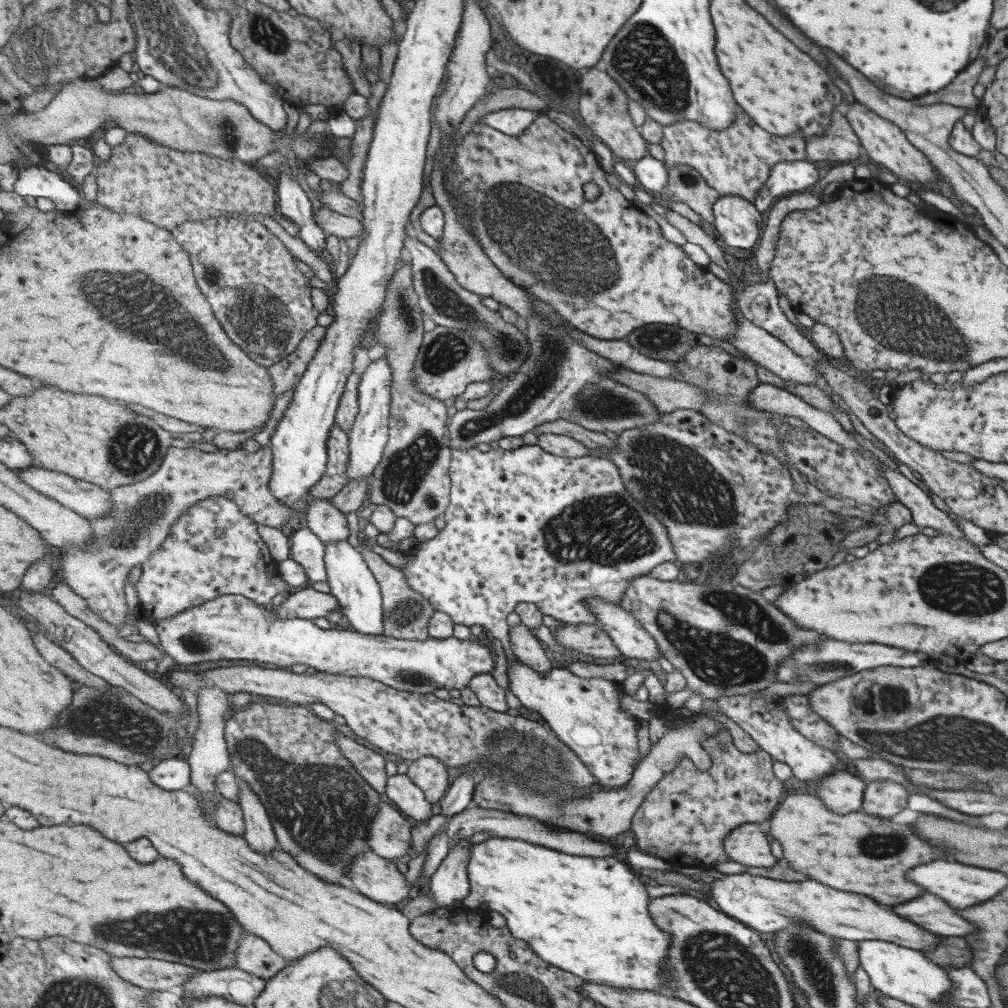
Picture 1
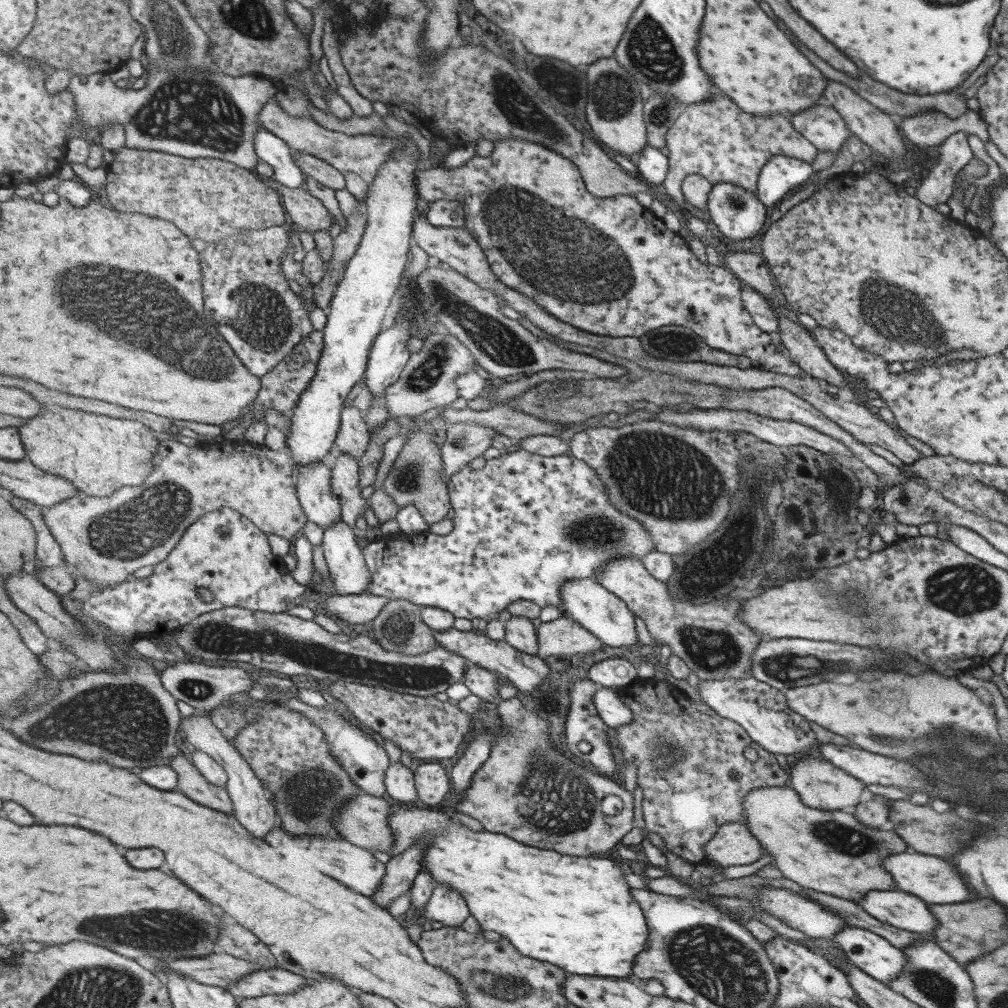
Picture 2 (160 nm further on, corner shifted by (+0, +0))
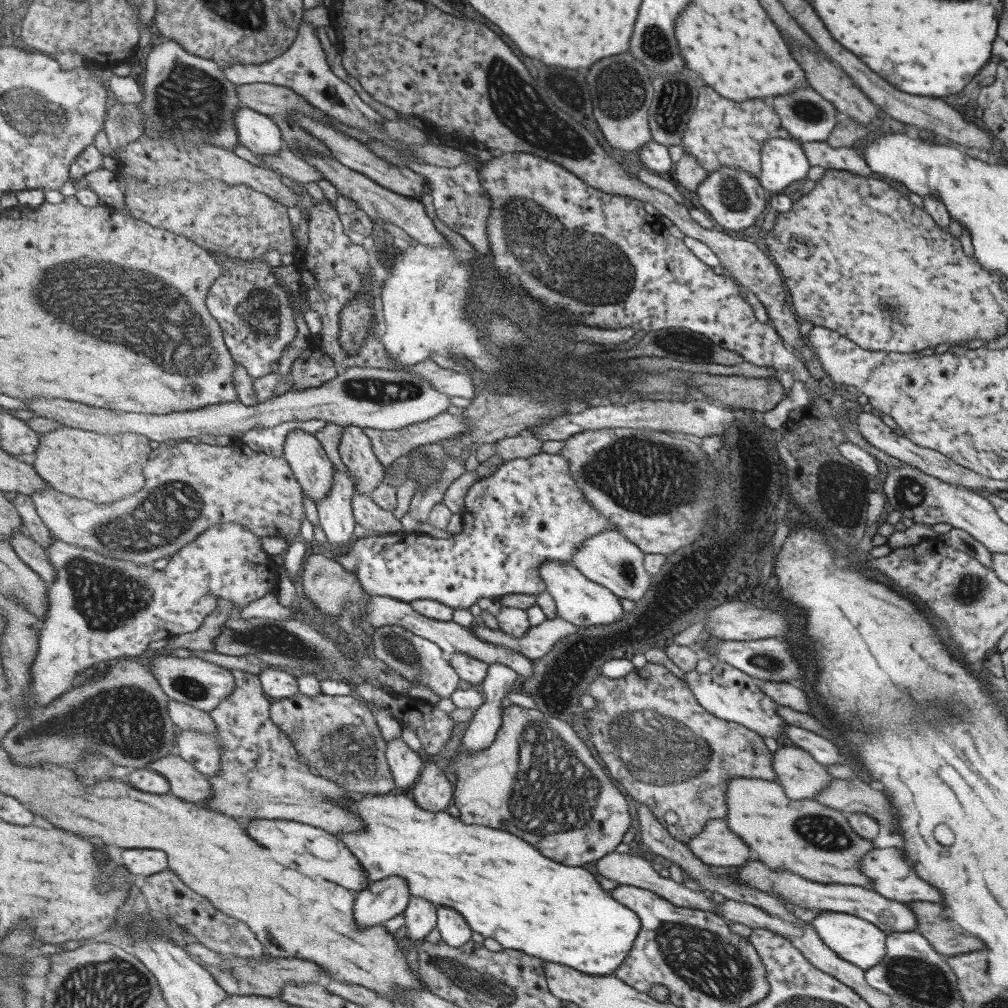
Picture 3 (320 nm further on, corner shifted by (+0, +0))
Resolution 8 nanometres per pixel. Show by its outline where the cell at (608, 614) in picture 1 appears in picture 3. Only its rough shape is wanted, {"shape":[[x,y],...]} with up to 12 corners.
{"shape":[[545,561],[559,616],[578,627],[612,625],[620,597],[575,565]]}

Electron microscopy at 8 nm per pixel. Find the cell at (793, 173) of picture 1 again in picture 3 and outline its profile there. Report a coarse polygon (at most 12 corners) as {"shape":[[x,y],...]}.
{"shape":[[768,138],[759,184],[772,194],[804,181],[800,141]]}

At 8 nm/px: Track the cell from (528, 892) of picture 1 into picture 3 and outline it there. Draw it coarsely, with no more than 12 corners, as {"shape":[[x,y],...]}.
{"shape":[[358,794],[373,883],[475,932],[613,975],[640,915],[523,838]]}

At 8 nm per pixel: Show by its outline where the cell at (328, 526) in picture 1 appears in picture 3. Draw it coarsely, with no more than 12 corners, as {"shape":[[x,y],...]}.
{"shape":[[296,428],[284,457],[317,504],[335,469],[313,432]]}

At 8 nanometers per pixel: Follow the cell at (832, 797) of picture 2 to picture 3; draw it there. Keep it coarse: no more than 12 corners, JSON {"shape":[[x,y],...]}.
{"shape":[[788,743],[771,768],[791,800],[813,799],[835,780],[808,752]]}

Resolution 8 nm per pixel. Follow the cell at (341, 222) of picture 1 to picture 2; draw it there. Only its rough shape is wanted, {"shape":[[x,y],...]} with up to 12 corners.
{"shape":[[259,176],[282,195],[288,220],[303,230],[333,226],[333,215],[304,186]]}

